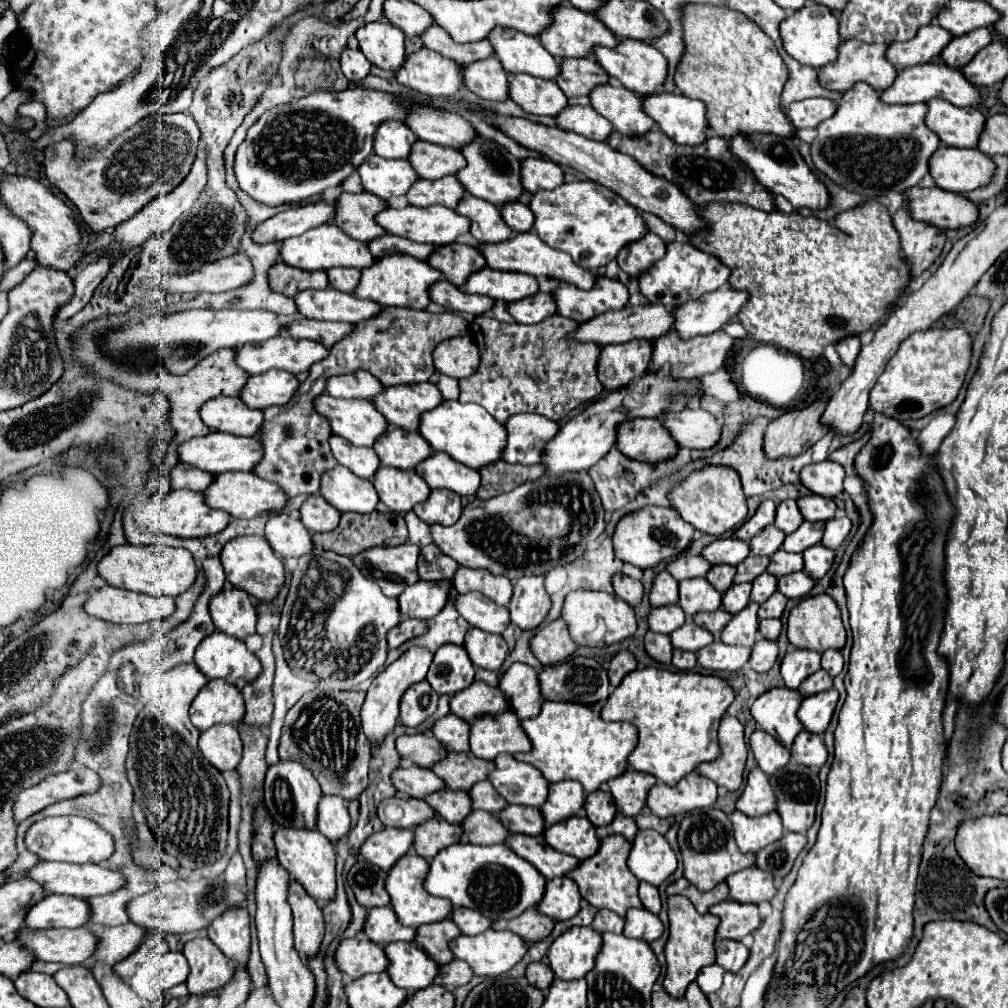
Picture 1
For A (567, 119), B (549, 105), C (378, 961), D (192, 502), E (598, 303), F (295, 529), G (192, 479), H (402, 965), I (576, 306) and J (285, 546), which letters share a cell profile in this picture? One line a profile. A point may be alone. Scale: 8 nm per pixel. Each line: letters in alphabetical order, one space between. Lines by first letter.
A
B
C
D
E I
F J
G
H

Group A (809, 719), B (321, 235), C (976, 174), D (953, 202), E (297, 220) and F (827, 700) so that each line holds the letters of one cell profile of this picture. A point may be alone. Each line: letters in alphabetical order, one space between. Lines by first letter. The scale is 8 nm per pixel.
A F
B
C
D
E

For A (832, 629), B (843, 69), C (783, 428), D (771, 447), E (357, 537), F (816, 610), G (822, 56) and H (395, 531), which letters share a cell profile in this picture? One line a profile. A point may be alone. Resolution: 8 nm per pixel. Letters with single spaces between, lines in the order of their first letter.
A F
B
C D
E H
G

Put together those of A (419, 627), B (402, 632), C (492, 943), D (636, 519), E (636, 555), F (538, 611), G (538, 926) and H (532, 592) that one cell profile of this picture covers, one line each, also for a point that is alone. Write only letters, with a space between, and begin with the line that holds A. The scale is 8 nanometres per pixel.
A B
C
D E
F H
G

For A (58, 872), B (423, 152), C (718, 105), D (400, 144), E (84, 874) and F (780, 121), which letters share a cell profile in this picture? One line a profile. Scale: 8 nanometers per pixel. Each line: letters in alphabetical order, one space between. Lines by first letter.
A E
B
C F
D

